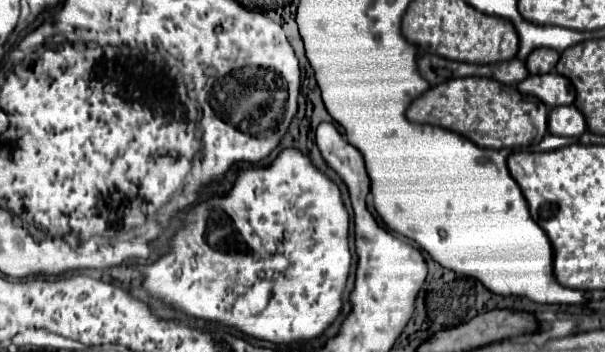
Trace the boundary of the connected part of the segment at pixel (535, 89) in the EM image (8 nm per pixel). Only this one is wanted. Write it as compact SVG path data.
M554 71L546 75L530 75L528 79L518 83L518 91L542 99L542 103L546 103L548 107L572 105L576 97L572 83Z

